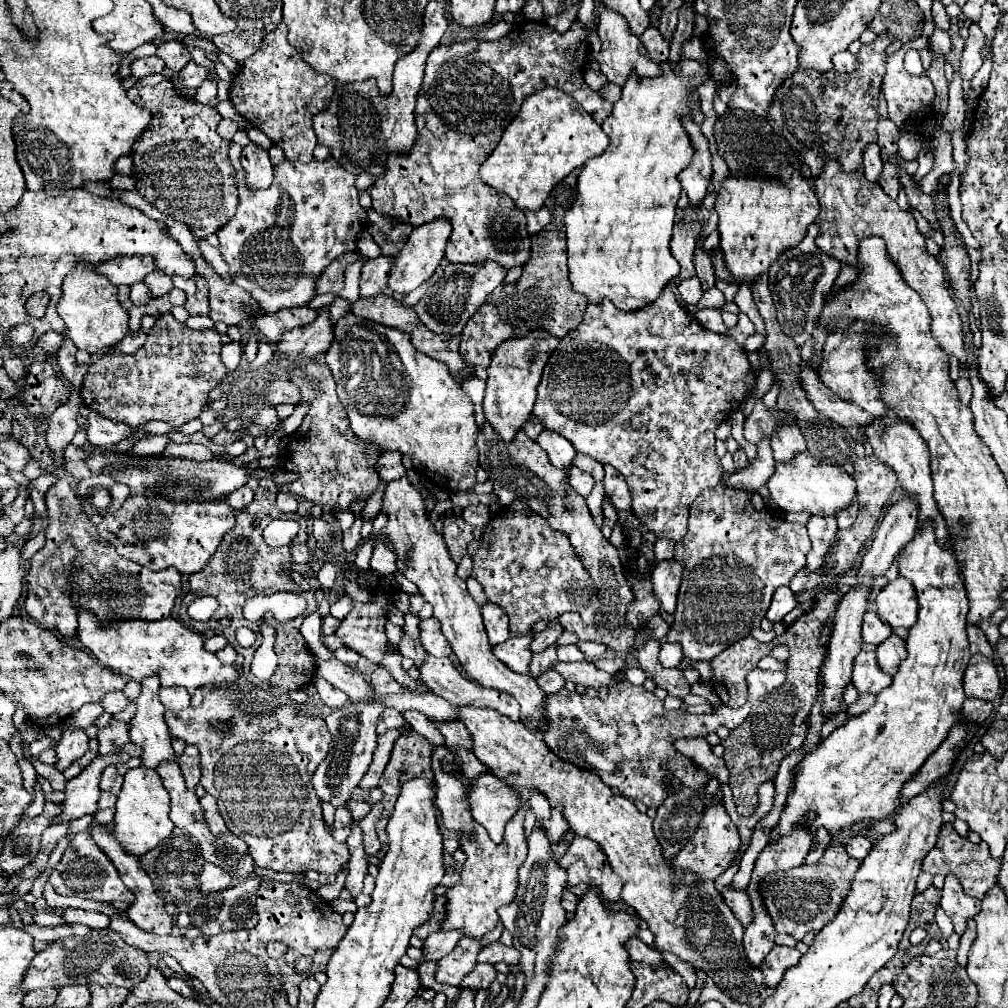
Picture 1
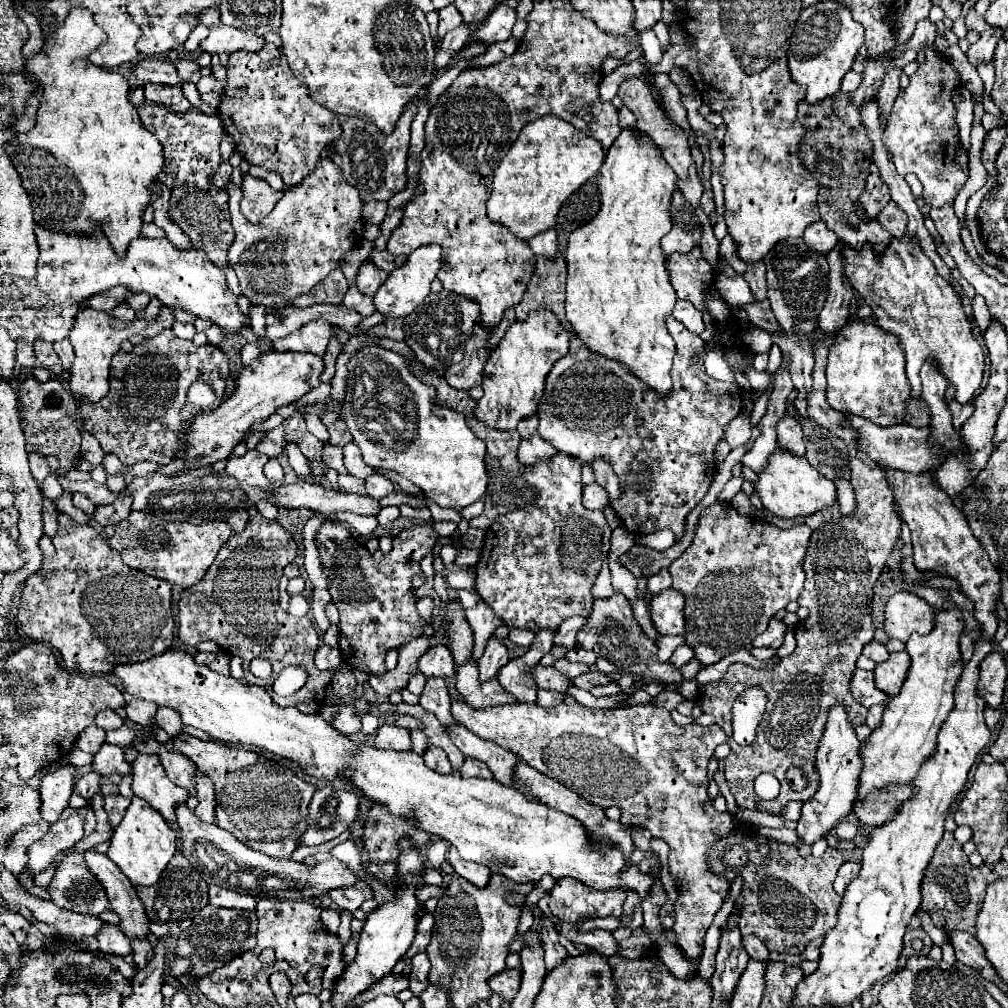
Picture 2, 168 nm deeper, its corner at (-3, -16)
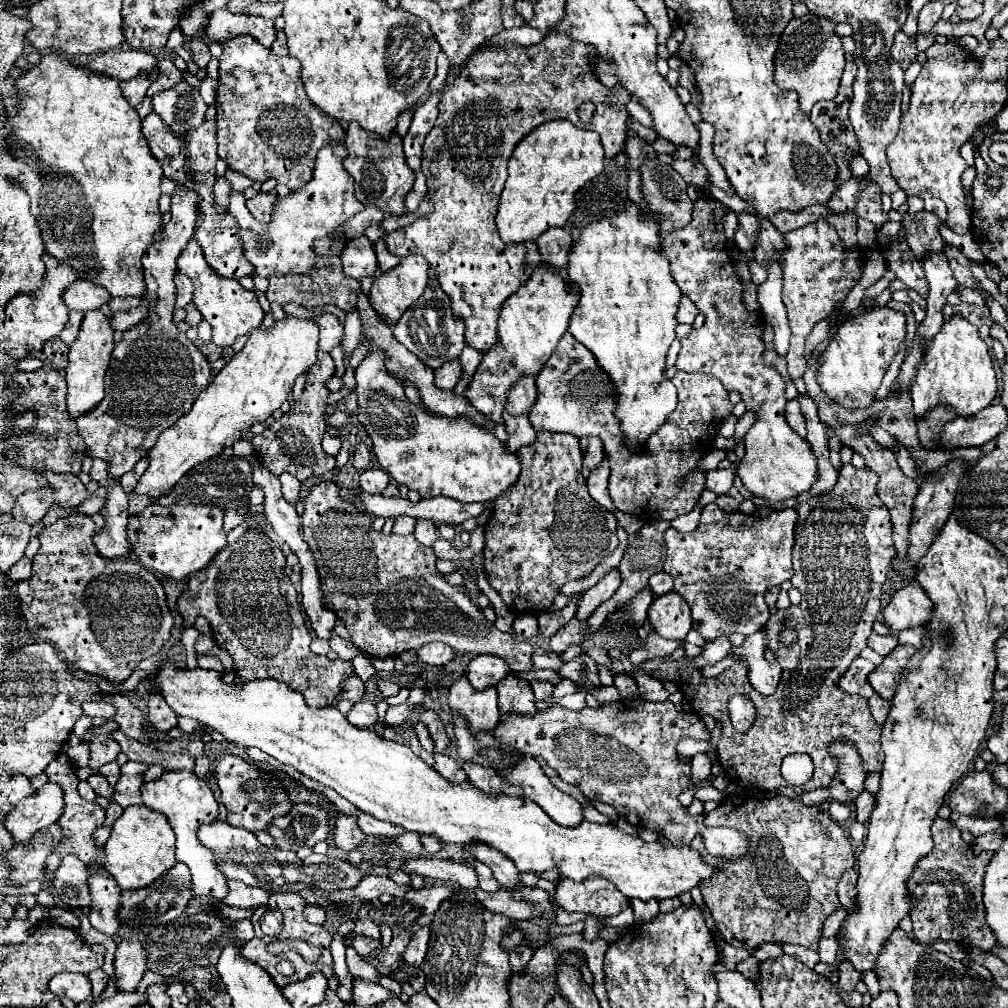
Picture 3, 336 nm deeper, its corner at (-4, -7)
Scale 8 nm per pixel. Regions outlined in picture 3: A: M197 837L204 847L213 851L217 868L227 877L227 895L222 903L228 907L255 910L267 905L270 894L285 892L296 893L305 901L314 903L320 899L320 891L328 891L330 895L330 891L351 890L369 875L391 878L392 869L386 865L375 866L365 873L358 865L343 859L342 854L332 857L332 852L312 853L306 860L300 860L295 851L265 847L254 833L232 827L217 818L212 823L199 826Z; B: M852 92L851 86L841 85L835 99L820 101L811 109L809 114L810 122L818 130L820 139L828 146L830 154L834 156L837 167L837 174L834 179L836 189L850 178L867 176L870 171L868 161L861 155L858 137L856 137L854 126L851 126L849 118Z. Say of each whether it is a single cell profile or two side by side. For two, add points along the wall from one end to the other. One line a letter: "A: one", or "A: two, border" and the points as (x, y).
A: two, border (227, 880), (241, 880), (248, 885), (260, 886), (271, 893)
B: two, border (860, 154), (849, 163), (849, 170), (853, 176)

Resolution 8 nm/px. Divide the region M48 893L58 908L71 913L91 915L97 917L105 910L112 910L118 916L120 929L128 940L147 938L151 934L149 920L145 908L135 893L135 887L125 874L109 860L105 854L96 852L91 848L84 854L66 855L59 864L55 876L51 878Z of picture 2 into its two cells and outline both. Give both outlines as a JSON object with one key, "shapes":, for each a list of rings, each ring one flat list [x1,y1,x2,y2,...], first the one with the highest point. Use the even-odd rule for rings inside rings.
{"shapes":[[[91,848,84,852,86,868,93,874,94,879,97,879,105,891,106,897,109,899,110,909,118,916,120,929,125,933,128,940,135,940,136,938,147,938,151,934,149,930,149,920,145,914,145,908,141,900,138,899,135,893,135,887,132,886,130,880,126,879,125,874,109,860,105,854,96,852]],[[84,854,66,855,47,890,58,908,71,913,97,917,110,910,103,887,86,868]]]}

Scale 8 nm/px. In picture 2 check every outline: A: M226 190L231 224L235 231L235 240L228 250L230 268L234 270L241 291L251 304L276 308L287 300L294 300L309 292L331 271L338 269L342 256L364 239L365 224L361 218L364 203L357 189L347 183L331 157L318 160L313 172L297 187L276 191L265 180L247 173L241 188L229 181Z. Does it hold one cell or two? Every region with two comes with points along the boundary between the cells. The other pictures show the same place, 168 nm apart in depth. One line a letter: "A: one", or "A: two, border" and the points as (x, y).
A: two, border (241, 188), (239, 208), (251, 222), (257, 222), (266, 216), (281, 198), (284, 191)

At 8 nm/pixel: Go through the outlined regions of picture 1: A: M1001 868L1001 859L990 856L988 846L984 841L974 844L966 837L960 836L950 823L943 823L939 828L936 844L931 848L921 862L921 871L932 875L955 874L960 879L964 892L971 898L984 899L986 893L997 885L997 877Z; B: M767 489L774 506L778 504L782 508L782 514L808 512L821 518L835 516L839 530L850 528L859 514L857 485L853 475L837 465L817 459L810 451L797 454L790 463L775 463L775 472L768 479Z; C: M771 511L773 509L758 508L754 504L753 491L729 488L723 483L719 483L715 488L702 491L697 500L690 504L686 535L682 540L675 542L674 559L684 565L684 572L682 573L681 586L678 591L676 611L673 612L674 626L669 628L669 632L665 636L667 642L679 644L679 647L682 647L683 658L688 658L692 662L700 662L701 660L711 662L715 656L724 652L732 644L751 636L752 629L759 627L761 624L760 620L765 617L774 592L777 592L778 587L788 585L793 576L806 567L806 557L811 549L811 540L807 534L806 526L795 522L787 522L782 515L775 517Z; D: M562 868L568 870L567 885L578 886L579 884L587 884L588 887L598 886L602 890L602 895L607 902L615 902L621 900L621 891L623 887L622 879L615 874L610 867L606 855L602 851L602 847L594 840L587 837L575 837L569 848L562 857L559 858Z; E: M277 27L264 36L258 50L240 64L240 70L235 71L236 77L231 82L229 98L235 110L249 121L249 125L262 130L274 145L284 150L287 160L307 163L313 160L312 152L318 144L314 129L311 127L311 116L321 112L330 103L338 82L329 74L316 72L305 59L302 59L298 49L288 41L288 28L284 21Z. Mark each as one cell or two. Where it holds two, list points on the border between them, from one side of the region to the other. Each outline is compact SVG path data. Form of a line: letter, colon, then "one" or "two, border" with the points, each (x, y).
A: one
B: two, border (856, 499), (845, 508), (834, 515)
C: one
D: one
E: one

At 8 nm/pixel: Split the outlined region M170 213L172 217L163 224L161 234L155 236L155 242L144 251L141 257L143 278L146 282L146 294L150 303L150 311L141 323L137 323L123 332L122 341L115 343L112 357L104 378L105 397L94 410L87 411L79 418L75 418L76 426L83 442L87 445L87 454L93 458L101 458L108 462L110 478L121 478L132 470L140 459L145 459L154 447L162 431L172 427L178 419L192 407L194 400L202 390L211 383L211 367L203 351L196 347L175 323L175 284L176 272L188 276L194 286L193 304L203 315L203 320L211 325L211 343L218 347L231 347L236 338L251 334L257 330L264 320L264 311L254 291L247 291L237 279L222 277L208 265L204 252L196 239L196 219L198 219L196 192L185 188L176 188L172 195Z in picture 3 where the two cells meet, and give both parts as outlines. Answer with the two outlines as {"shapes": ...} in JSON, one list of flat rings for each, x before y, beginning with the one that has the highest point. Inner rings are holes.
{"shapes":[[[176,188,172,195,170,213,172,217,163,224,161,234,155,236,155,242,144,251,141,257,143,278,146,282,146,294,150,303,150,311,141,323,137,323,123,332,122,341,115,343,112,357,104,378,105,397,94,410,87,411,79,418,75,418,76,426,83,442,87,445,87,454,93,458,101,458,108,462,110,478,121,478,132,470,140,459,145,459,154,447,162,431,172,427,178,419,192,407,194,400,202,390,211,383,211,367,203,351,196,347,175,323,175,284,177,259,180,253,196,237,196,219,198,219,196,192,185,188]],[[198,239,190,240,177,259,177,272,188,276,194,286,193,304,211,325,211,343,218,347,231,347,236,338,251,334,264,320,264,311,254,291,247,291,237,279,222,277,208,265]]]}

